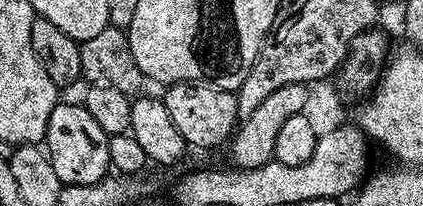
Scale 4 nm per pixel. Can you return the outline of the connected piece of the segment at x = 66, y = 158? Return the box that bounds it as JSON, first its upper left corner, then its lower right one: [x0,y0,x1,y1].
[43,101,110,186]

